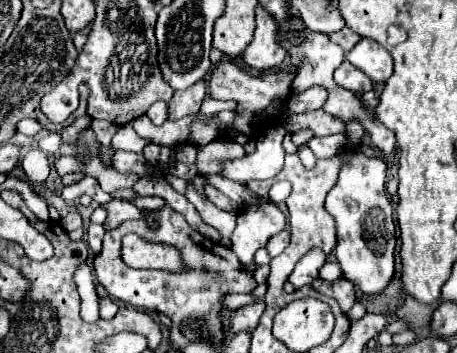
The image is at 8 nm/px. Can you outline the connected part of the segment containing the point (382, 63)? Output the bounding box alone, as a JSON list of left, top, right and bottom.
[346,39,394,83]

